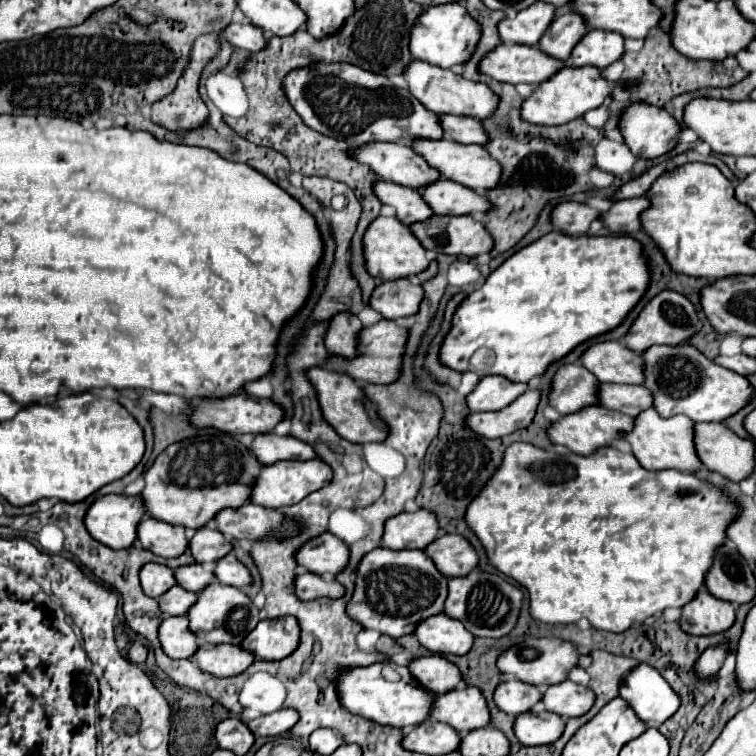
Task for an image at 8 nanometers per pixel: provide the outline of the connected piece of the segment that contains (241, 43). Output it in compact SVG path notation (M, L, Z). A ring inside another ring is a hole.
M242 22L242 24L228 24L224 28L224 38L236 46L236 48L244 48L248 52L258 52L262 50L262 46L266 44L264 40L264 32L256 26L252 26L250 22Z

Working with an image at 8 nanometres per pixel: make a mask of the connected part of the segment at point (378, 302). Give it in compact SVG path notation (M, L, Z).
M400 278L376 286L368 300L368 306L374 308L378 314L382 314L382 318L394 320L416 314L422 298L424 292L420 290L420 286L412 284L406 278Z

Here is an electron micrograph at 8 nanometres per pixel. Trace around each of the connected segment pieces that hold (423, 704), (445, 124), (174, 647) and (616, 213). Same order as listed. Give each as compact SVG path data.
M376 662L370 666L352 666L352 668L340 668L338 676L334 680L336 684L336 694L340 704L354 716L362 716L366 720L384 724L384 726L394 726L394 728L404 728L404 726L418 726L422 720L426 720L430 704L434 694L428 694L408 672L406 666L398 666L390 662L390 666L400 674L400 680L388 682L382 676L382 668L386 662Z
M438 114L440 126L448 140L456 140L462 144L484 144L488 138L478 124L478 120L468 116L454 116L454 114Z
M168 616L162 620L158 628L158 640L162 650L170 658L190 658L192 650L196 650L196 636L188 630L186 616Z
M644 196L630 200L616 200L608 212L600 214L600 222L606 228L610 228L610 232L630 234L634 230L640 230L638 216L646 208L648 208L648 200Z

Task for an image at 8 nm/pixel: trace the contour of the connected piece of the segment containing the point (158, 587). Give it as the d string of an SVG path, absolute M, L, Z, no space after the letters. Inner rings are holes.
M148 562L140 568L140 584L144 594L148 594L150 598L160 598L160 594L164 594L170 586L174 586L176 580L168 566Z

